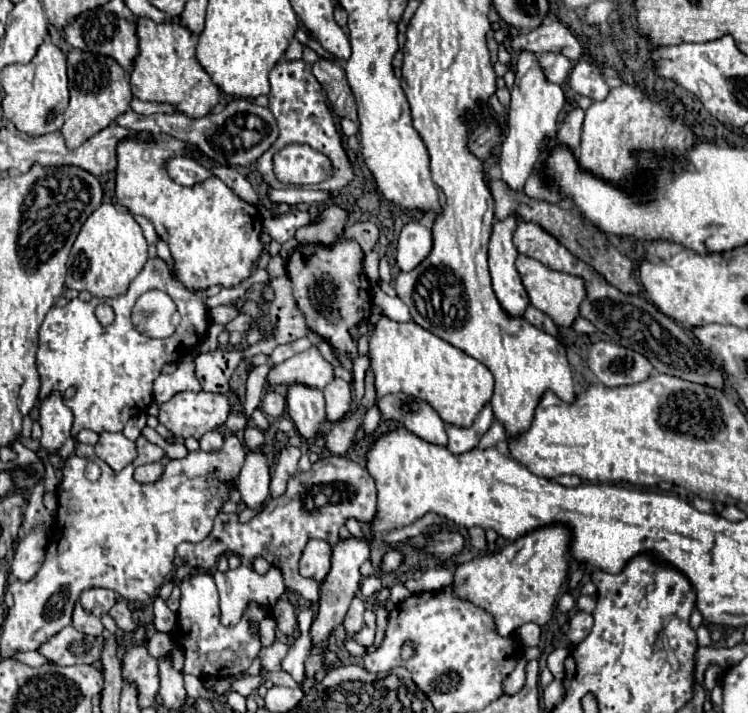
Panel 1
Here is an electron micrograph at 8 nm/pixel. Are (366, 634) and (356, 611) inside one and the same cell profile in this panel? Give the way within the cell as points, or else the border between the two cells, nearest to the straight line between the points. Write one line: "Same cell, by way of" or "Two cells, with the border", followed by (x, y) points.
Two cells, with the border (351, 638), (354, 633), (357, 633), (358, 631), (360, 631), (360, 629), (362, 629), (362, 625), (364, 624), (363, 616), (367, 605)

